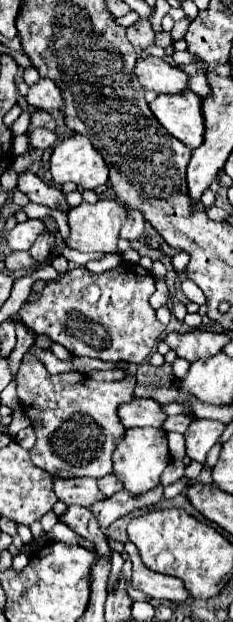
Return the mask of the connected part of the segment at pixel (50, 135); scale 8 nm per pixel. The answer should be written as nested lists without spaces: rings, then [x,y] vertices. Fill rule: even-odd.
[[[38,128],[38,130],[30,132],[28,136],[30,136],[30,144],[34,148],[42,148],[42,150],[52,148],[56,144],[56,140],[58,140],[58,134],[54,130],[44,130],[44,128]]]

